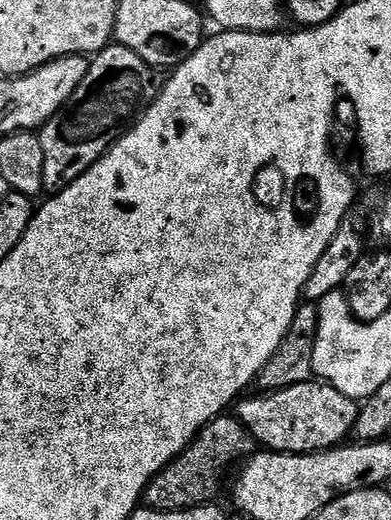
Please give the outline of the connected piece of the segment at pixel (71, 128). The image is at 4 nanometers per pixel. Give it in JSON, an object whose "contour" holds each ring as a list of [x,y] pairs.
{"contour":[[[113,44],[101,53],[91,58],[86,79],[80,81],[80,85],[70,95],[70,99],[50,120],[39,130],[42,143],[42,175],[45,182],[52,187],[60,187],[74,178],[80,177],[132,128],[140,119],[141,113],[156,100],[156,94],[162,88],[161,78],[156,78],[157,70],[146,64],[134,51],[130,51],[124,45]]]}

